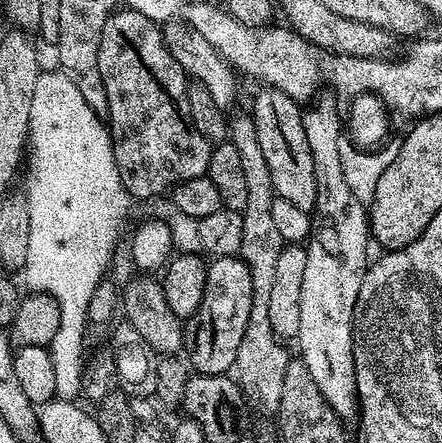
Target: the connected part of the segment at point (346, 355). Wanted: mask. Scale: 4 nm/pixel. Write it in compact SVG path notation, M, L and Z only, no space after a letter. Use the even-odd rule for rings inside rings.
M317 104L302 115L316 175L317 202L314 211L316 225L305 245L307 256L296 345L300 348L299 357L308 366L320 394L332 406L339 420L349 424L360 414L355 380L354 314L360 286L370 264L369 215L363 199L348 186L342 162L344 126L341 113L339 116L336 109Z

